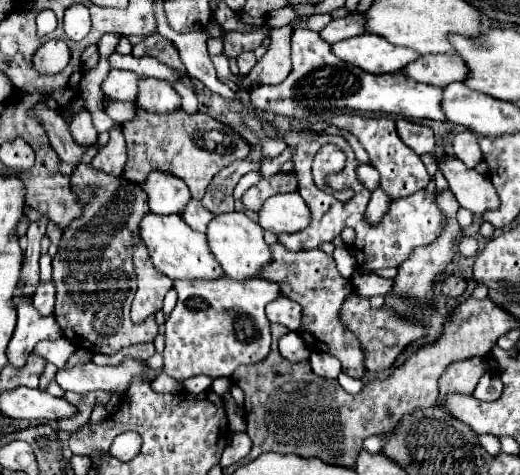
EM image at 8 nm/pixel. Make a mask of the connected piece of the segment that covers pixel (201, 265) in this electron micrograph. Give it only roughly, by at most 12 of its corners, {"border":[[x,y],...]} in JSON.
{"border":[[144,217],[142,241],[170,279],[220,279],[206,235]]}

